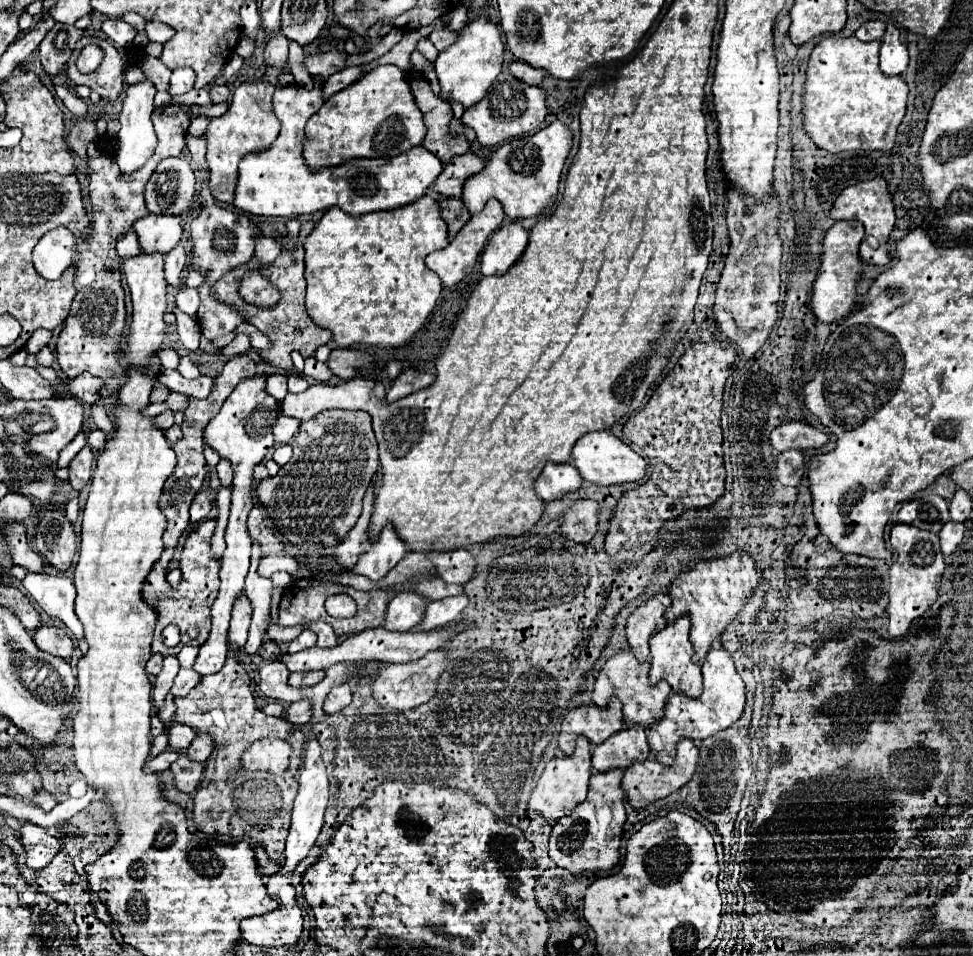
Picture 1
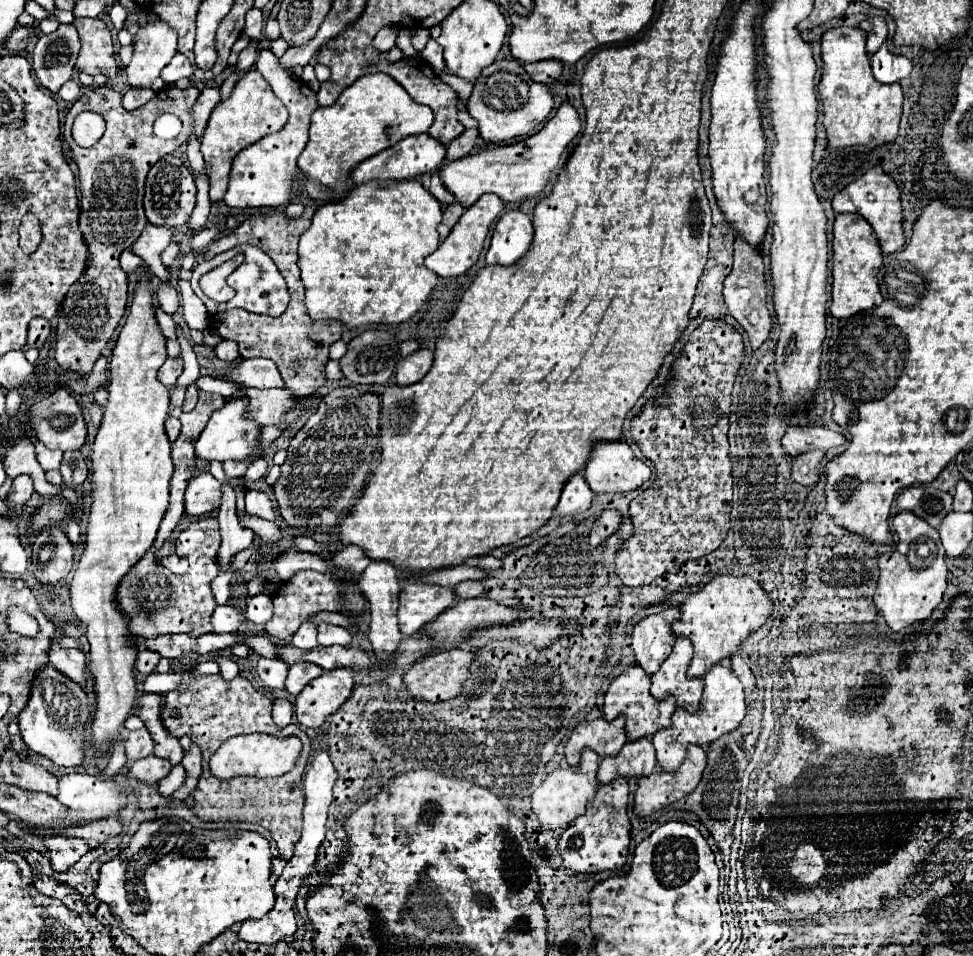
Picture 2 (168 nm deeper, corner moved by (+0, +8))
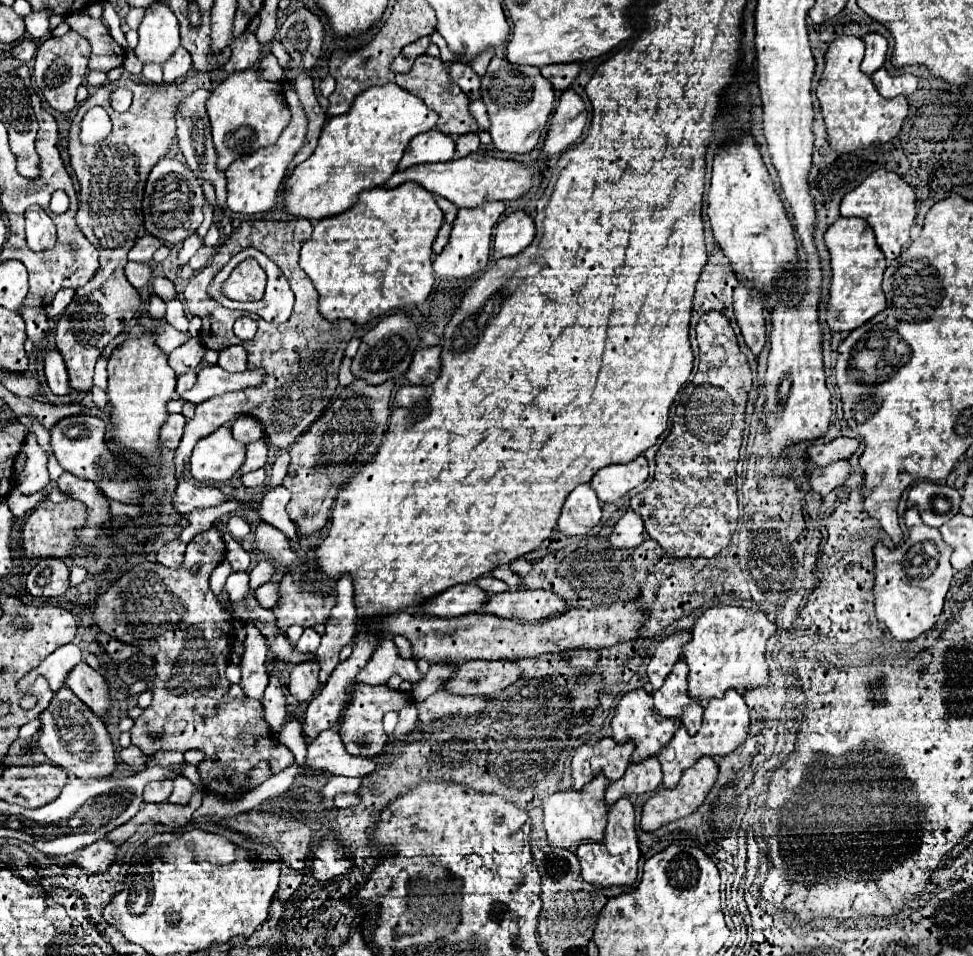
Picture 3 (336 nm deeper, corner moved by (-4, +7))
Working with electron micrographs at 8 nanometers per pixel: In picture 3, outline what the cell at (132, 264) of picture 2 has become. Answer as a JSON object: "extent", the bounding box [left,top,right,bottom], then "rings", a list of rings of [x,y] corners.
{"extent":[126,262,152,288],"rings":[[[128,262],[126,264],[126,278],[134,288],[142,288],[148,284],[152,276],[152,270],[148,264],[138,264],[138,262]]]}

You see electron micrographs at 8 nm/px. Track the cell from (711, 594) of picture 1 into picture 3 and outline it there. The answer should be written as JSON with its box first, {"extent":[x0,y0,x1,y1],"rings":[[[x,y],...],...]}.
{"extent":[684,606,776,702],"rings":[[[714,606],[706,610],[692,630],[692,642],[684,646],[684,660],[690,668],[690,696],[698,702],[722,698],[726,690],[750,690],[768,684],[768,664],[764,658],[766,640],[776,626],[764,612],[752,612],[736,606]]]}

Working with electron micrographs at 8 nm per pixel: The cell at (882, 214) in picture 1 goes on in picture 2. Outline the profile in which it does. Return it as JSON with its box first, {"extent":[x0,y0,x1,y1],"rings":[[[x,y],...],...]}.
{"extent":[832,165,904,255],"rings":[[[880,165],[864,173],[858,181],[852,181],[838,193],[832,201],[832,209],[836,213],[856,213],[862,215],[874,229],[880,249],[884,255],[898,251],[904,245],[904,231],[902,231],[902,205],[900,205],[900,191],[896,183],[882,171]]]}

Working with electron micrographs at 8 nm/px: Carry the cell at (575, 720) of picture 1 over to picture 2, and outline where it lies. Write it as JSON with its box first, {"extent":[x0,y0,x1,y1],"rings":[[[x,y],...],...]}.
{"extent":[564,715,624,765],"rings":[[[618,715],[618,719],[614,721],[598,717],[594,721],[580,721],[574,727],[570,739],[564,745],[564,755],[568,765],[576,765],[580,761],[580,751],[584,747],[594,749],[598,755],[618,755],[624,743],[624,717]]]}

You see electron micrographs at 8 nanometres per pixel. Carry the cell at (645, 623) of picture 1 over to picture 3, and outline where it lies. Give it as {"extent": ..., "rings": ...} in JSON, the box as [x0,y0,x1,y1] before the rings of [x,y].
{"extent":[648,632,690,690],"rings":[[[676,632],[668,638],[664,638],[654,656],[648,658],[648,680],[654,686],[654,690],[658,690],[662,686],[662,682],[666,680],[666,676],[670,674],[670,670],[674,668],[674,664],[682,658],[682,646],[686,642],[690,642],[690,632]]]}

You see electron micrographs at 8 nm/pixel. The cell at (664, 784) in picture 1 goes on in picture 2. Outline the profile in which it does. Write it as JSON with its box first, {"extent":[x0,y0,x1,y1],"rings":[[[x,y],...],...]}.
{"extent":[634,745,704,817],"rings":[[[688,745],[686,761],[676,771],[654,771],[646,777],[638,777],[638,789],[634,793],[634,813],[644,817],[682,799],[686,793],[694,791],[694,785],[698,785],[704,767],[704,749],[700,745]]]}

